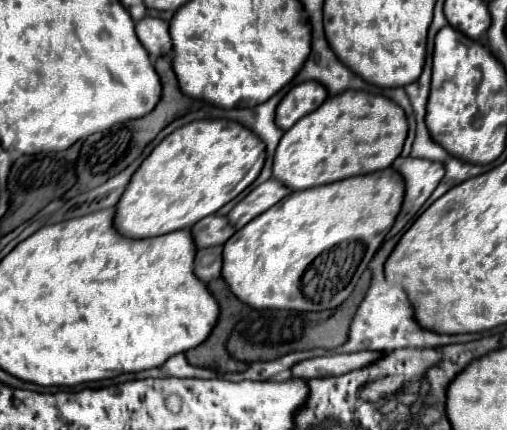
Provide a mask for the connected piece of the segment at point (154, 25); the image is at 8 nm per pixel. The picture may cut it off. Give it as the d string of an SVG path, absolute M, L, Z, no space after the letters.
M143 18L135 24L135 32L137 32L137 38L143 42L145 50L149 52L151 60L155 62L159 56L165 56L171 52L173 44L171 44L171 38L169 38L169 28L163 20L159 18Z

